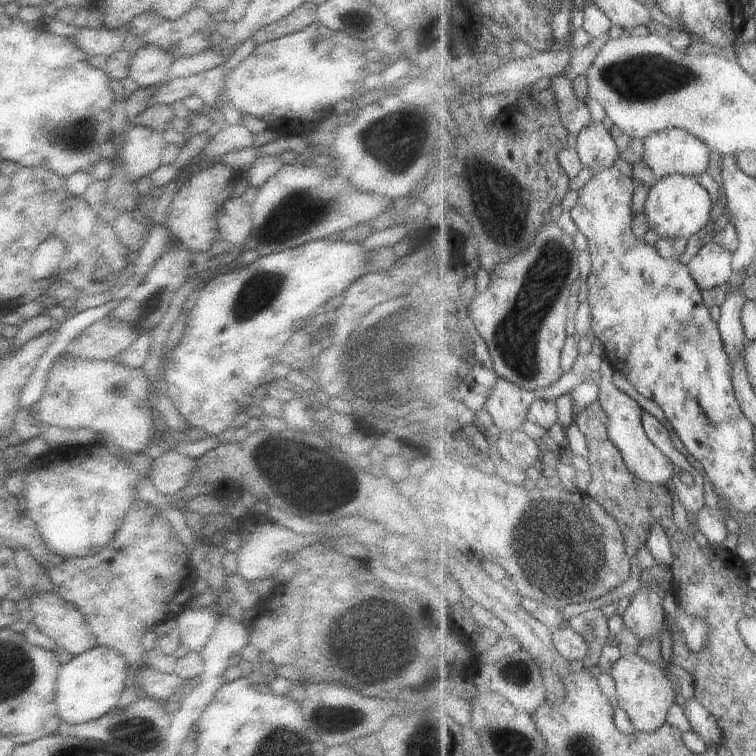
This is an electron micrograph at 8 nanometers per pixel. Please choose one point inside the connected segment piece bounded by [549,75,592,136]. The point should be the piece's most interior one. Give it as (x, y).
(574, 114)

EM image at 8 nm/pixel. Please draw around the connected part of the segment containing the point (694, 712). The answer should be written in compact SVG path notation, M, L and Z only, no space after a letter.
M694 696L683 701L683 708L692 729L705 739L709 745L719 749L723 736L725 735L717 719L701 704Z

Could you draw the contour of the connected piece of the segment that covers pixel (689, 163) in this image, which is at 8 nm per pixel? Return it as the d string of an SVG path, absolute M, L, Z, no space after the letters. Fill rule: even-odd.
M672 128L650 134L644 141L644 161L655 177L662 179L674 174L698 177L708 172L713 151L711 147L685 129Z

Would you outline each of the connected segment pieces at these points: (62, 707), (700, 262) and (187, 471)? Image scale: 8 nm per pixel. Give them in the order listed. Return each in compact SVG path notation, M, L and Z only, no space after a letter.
M97 645L62 665L56 678L55 706L60 722L78 725L97 720L115 707L123 687L129 684L125 659L107 646Z
M711 240L688 262L691 274L702 290L714 289L729 282L734 274L734 254Z
M167 450L152 460L148 479L157 493L174 497L194 473L196 459Z

